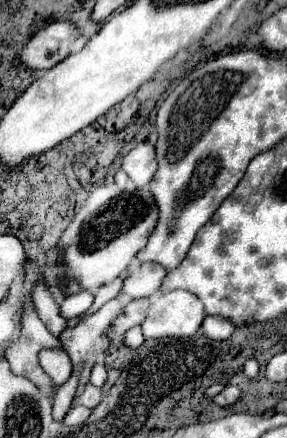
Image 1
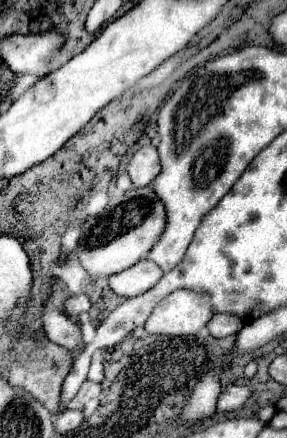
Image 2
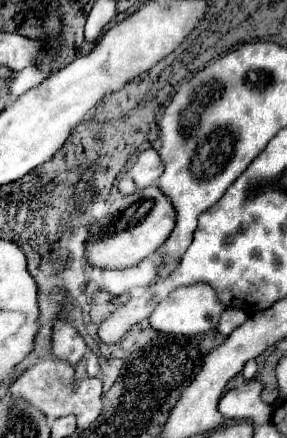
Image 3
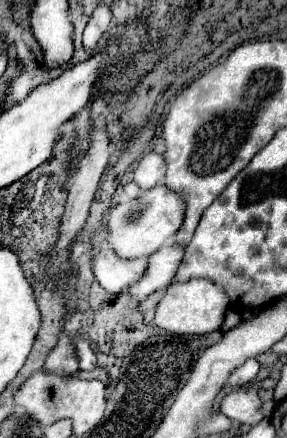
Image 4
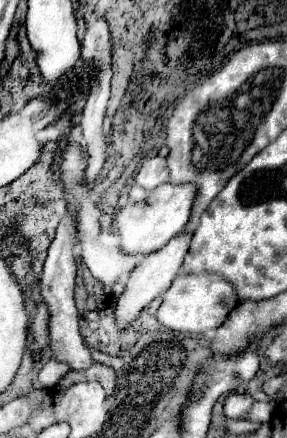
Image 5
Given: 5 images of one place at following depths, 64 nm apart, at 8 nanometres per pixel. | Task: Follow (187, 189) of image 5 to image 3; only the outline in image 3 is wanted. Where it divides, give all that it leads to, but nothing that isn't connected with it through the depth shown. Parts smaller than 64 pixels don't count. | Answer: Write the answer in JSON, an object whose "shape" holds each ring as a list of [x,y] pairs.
{"shape":[[[148,186],[144,190],[136,190],[130,196],[118,198],[110,204],[108,214],[88,228],[90,234],[86,240],[86,262],[100,270],[130,268],[152,256],[152,252],[164,244],[174,222],[176,212],[172,212],[172,204],[168,204],[166,196],[156,186]]]}

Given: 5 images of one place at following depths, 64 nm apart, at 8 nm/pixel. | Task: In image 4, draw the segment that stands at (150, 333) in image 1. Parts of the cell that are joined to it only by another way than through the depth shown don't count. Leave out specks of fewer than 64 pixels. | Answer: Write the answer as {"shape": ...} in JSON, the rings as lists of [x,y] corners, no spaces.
{"shape":[[[196,278],[184,284],[172,284],[168,288],[164,298],[156,306],[154,324],[174,334],[210,334],[220,328],[228,306],[228,296],[224,296],[222,288],[216,288],[216,284],[212,284],[210,280]]]}

